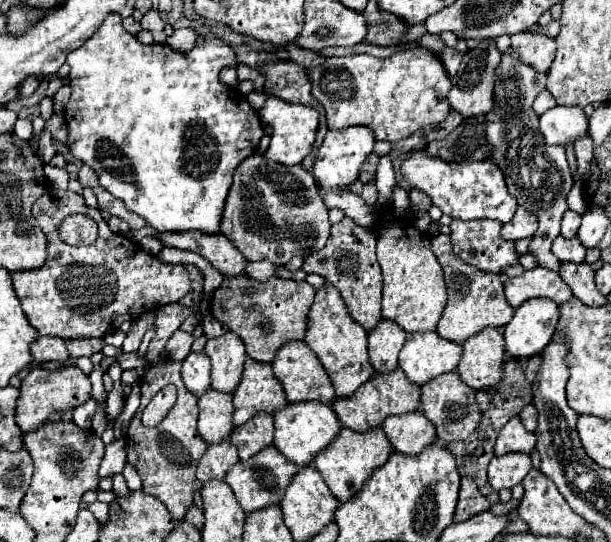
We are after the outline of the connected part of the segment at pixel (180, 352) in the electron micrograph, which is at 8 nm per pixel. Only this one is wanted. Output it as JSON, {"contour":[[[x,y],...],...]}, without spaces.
{"contour":[[[179,329],[170,337],[170,341],[168,341],[168,345],[166,345],[166,355],[168,355],[170,359],[182,361],[182,359],[190,353],[190,347],[192,347],[193,343],[193,335]]]}

